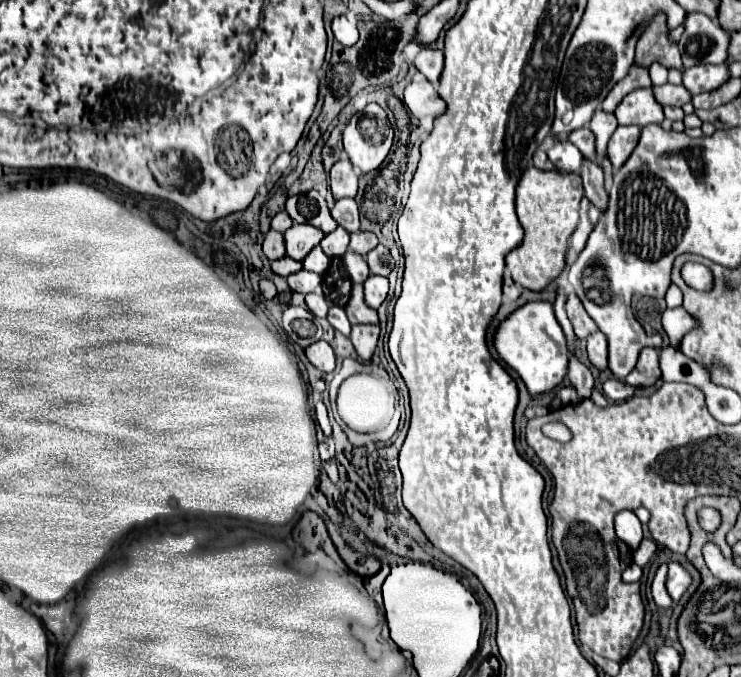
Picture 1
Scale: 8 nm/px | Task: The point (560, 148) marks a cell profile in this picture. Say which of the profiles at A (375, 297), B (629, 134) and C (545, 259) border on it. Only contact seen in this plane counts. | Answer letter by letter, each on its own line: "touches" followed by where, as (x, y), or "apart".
A: apart
B: apart
C: touches (566, 172)

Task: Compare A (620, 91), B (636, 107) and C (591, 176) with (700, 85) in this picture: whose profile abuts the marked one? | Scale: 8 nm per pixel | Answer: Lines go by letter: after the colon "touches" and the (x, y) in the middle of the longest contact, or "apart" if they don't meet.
A: apart
B: apart
C: apart

